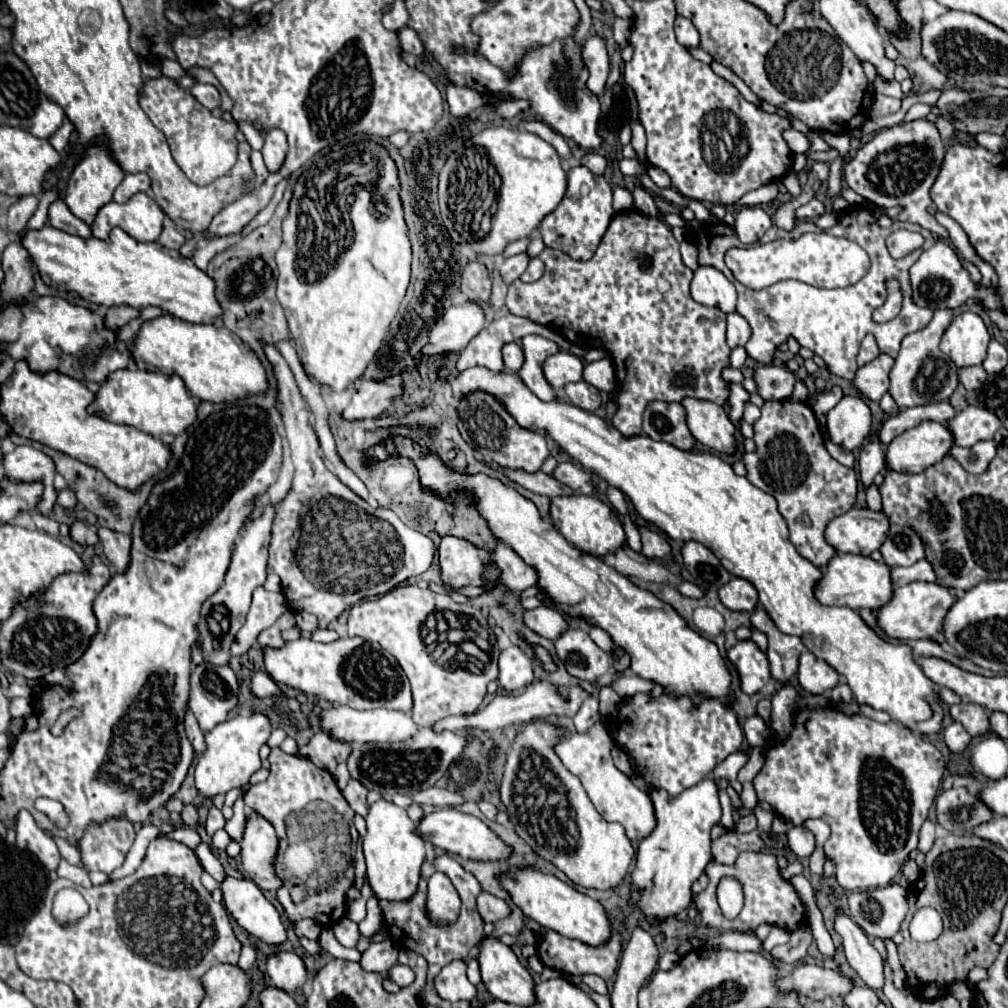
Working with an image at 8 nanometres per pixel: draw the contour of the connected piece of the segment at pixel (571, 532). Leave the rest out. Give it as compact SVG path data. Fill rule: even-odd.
M565 495L565 497L551 497L551 519L557 527L557 531L577 549L595 555L605 557L609 553L615 553L625 543L625 531L617 517L617 513L605 505L601 499L595 499L591 495Z

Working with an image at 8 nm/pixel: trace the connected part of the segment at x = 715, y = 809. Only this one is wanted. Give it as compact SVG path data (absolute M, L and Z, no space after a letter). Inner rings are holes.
M709 777L675 797L665 789L653 789L651 799L655 805L657 827L637 849L631 881L641 887L637 899L639 909L649 921L663 921L689 907L689 887L711 861L711 829L721 819L721 803L717 783Z

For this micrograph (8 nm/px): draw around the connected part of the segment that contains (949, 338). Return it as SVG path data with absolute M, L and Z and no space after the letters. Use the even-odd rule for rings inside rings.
M965 311L955 315L943 333L941 351L947 353L957 367L981 365L985 361L989 339L983 319L973 311Z

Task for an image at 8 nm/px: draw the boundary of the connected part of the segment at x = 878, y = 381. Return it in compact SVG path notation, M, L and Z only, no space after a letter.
M881 353L865 367L859 367L855 375L855 387L863 393L863 397L881 401L881 397L889 391L889 371L893 367L893 361L895 359L891 355Z

